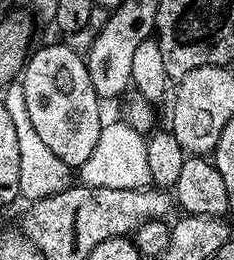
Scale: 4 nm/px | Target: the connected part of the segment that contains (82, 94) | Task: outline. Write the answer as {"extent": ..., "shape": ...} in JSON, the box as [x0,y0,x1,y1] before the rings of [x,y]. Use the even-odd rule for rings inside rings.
{"extent":[21,43,105,167],"shape":[[[66,43],[47,45],[26,58],[21,74],[29,120],[46,145],[67,165],[78,167],[93,155],[105,121],[99,118],[101,98],[89,83],[87,62]]]}

